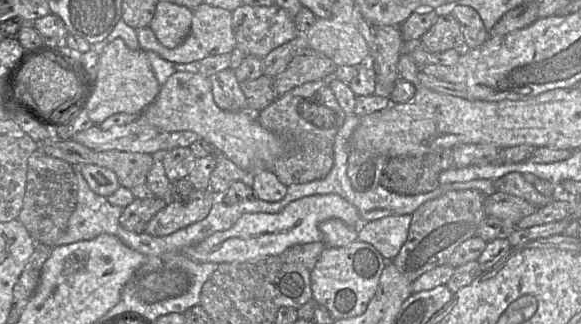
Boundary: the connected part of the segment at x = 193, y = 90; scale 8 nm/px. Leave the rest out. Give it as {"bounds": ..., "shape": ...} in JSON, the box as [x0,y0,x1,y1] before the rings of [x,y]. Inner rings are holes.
{"bounds":[100,71,286,172],"shape":[[[176,71],[160,87],[156,98],[150,103],[143,112],[139,114],[117,113],[113,114],[102,123],[100,128],[104,131],[113,126],[122,126],[136,120],[140,115],[144,115],[148,122],[158,129],[165,132],[175,131],[193,131],[200,138],[208,141],[215,148],[215,152],[223,153],[228,159],[243,170],[257,172],[261,169],[270,169],[273,161],[286,151],[286,145],[283,139],[274,133],[266,130],[256,119],[256,115],[249,111],[224,111],[217,106],[213,99],[210,77],[192,72]]]}

